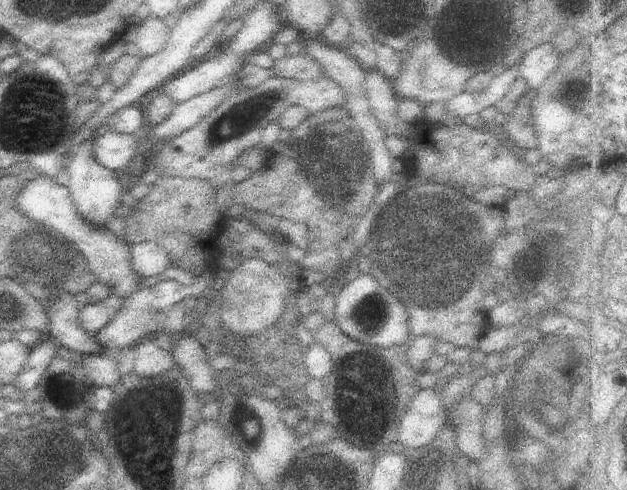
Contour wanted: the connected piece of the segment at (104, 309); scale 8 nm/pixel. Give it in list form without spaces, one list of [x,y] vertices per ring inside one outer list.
[[[78,293],[75,297],[80,307],[82,328],[93,335],[98,334],[106,324],[110,324],[110,320],[118,314],[123,304],[123,299],[114,294],[97,303],[91,303],[86,294]]]

